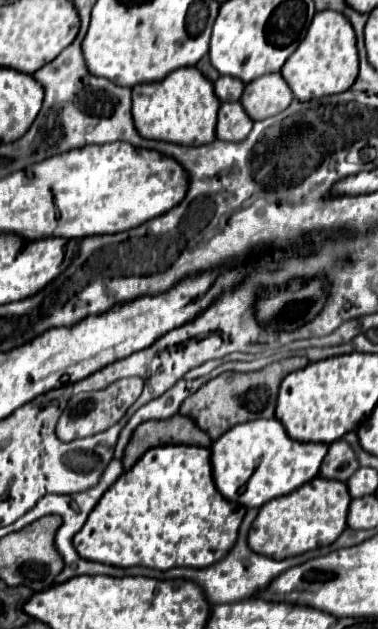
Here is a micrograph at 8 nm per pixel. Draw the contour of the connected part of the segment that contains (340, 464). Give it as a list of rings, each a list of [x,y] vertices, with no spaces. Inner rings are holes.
[[[340,438],[338,442],[330,444],[330,450],[326,454],[326,462],[322,462],[320,476],[348,482],[350,476],[360,468],[360,462],[352,450],[352,446]]]

